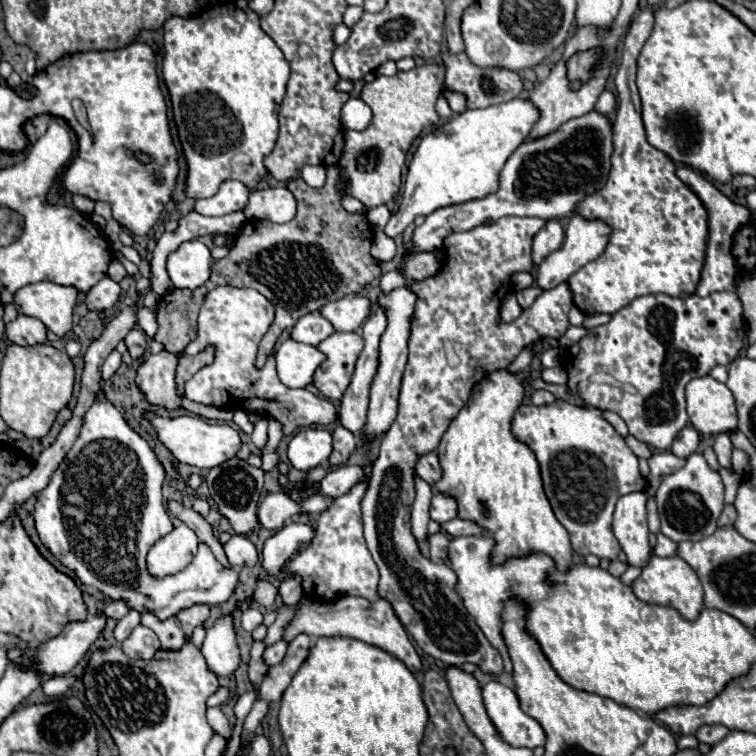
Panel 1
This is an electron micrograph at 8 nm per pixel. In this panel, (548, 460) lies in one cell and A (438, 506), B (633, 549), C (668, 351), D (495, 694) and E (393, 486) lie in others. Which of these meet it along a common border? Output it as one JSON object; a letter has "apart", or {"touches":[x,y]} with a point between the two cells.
{"A":"apart","B":{"touches":[613,512]},"C":{"touches":[595,407]},"D":"apart","E":"apart"}

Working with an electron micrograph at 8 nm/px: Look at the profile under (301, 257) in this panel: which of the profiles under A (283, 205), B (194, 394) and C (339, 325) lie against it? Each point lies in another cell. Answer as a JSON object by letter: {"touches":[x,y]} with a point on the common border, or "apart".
{"A":{"touches":[281,222]},"B":{"touches":[259,293]},"C":{"touches":[339,298]}}

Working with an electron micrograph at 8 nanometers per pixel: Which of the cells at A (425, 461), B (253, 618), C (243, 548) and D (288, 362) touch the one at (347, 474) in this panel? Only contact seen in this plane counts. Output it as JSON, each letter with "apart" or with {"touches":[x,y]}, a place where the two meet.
{"A":"apart","B":"apart","C":"apart","D":"apart"}

